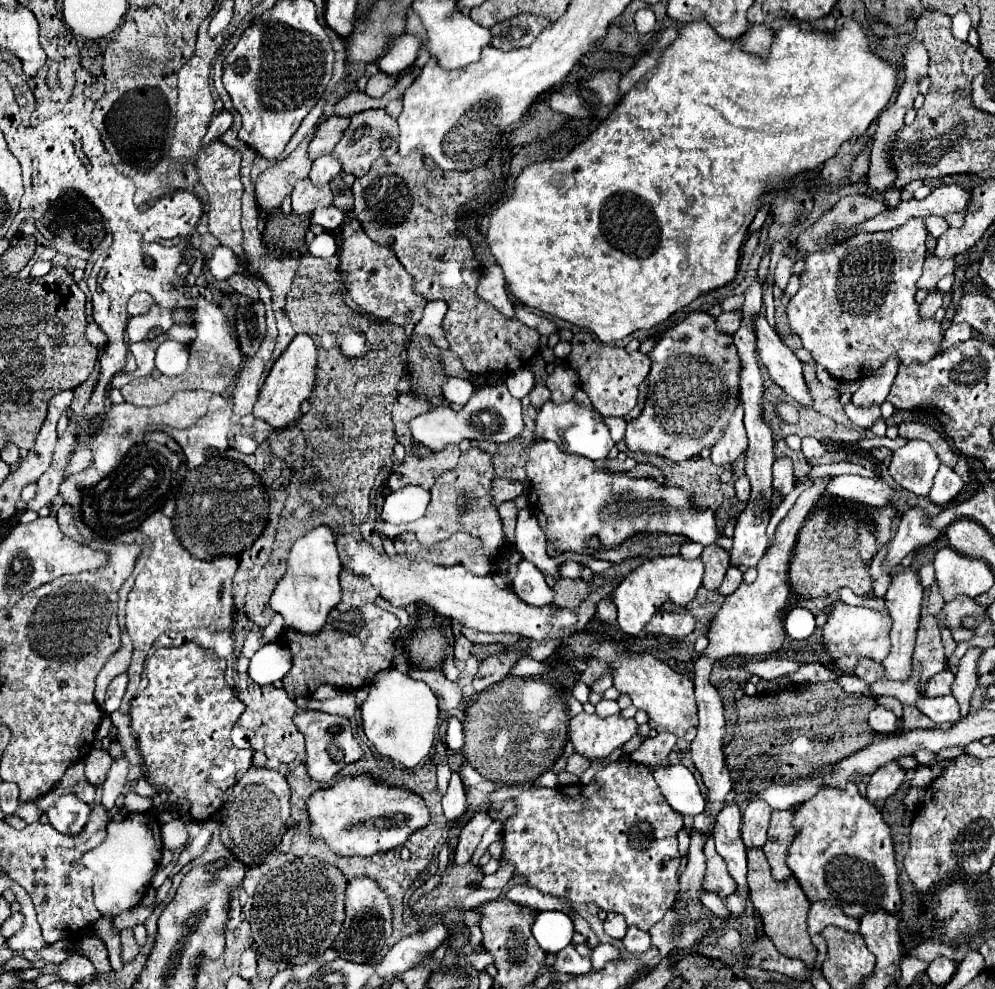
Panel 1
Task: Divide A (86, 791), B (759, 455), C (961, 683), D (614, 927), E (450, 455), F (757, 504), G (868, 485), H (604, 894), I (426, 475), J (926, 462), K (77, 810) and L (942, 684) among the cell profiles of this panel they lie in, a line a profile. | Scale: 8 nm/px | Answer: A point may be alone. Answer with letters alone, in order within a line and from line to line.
A
B F
C
D
E I
G
H
J
K
L

